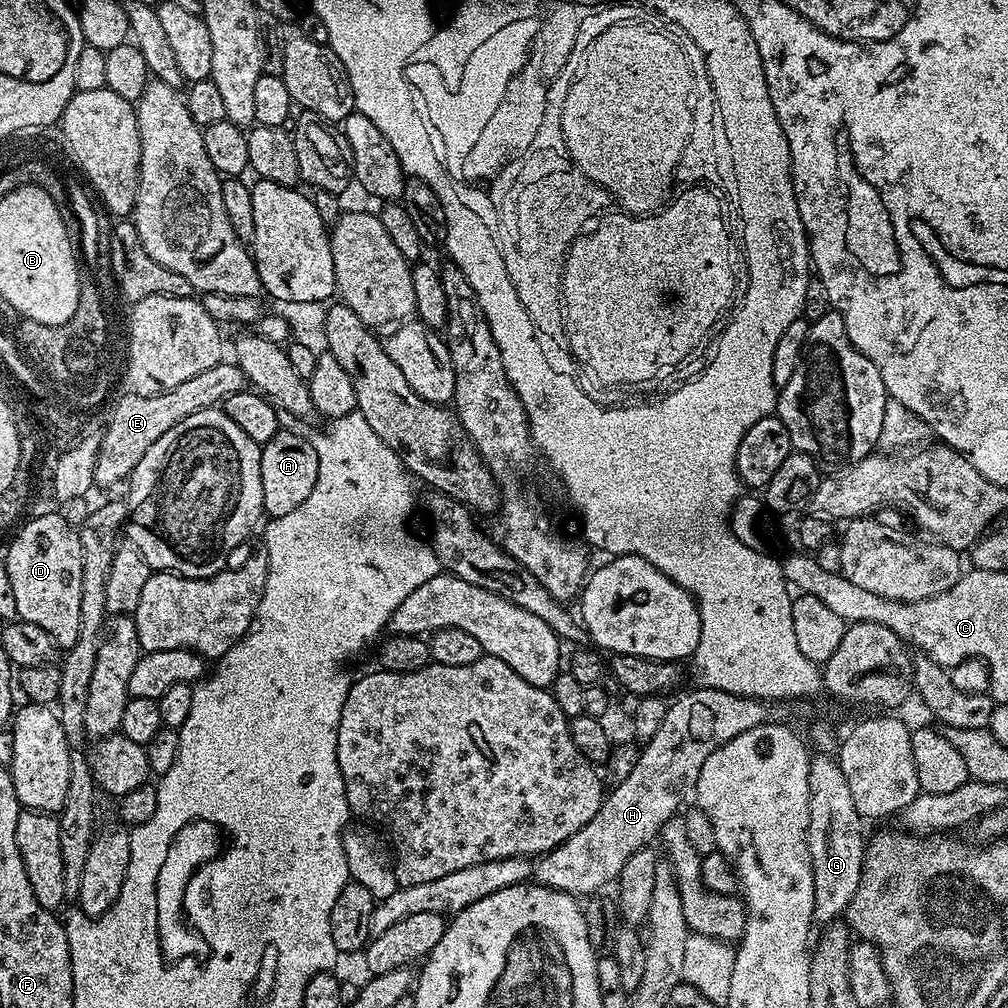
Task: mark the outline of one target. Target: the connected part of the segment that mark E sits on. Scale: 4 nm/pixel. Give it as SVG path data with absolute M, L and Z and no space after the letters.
M221 362L210 366L210 370L202 370L202 374L194 374L187 382L174 386L174 390L166 390L156 394L154 398L126 399L116 411L112 421L104 449L100 455L100 465L95 466L95 487L112 488L115 484L123 485L131 477L132 472L142 462L142 454L170 430L170 426L178 426L182 418L190 418L190 414L198 414L204 408L217 407L227 396L233 396L249 387L246 374L242 374L235 362Z

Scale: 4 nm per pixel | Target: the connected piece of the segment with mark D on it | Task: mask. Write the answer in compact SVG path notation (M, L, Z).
M59 511L36 516L29 524L21 526L20 533L13 538L12 545L8 548L6 559L14 602L18 602L17 617L26 622L34 622L34 626L42 626L42 630L46 630L46 634L50 634L56 643L57 649L72 648L74 642L78 642L82 622L82 542L79 531Z

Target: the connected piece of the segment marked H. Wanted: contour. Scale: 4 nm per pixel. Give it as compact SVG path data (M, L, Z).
M696 686L693 692L678 697L674 702L672 700L668 704L662 726L655 731L648 743L640 748L640 757L638 762L634 762L634 770L627 775L621 785L611 789L603 797L601 808L594 814L594 818L590 819L590 822L582 826L572 837L566 838L566 842L562 842L557 848L550 849L535 861L535 883L583 898L591 892L598 891L599 888L606 887L608 883L609 887L619 880L622 866L626 866L630 854L649 847L659 837L662 826L666 826L669 818L677 815L689 803L690 797L696 791L698 774L706 758L710 758L714 750L730 742L738 734L746 730L754 730L754 726L759 724L769 723L773 719L772 708L771 703L763 700L728 694L726 690L714 690L703 686Z

